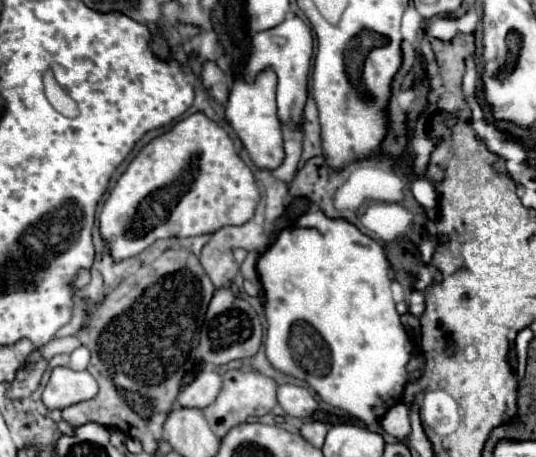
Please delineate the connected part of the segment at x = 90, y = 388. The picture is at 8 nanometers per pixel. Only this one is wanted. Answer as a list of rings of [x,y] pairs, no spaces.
[[[54,368],[50,382],[44,388],[42,402],[48,410],[64,410],[72,404],[92,400],[98,392],[94,376],[86,370],[76,372],[72,368]]]

